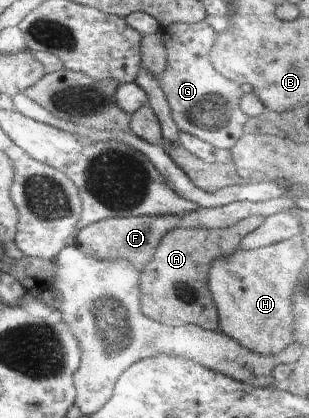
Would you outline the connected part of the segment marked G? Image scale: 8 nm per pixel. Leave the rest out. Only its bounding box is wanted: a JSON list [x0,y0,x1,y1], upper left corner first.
[159,22,247,150]

